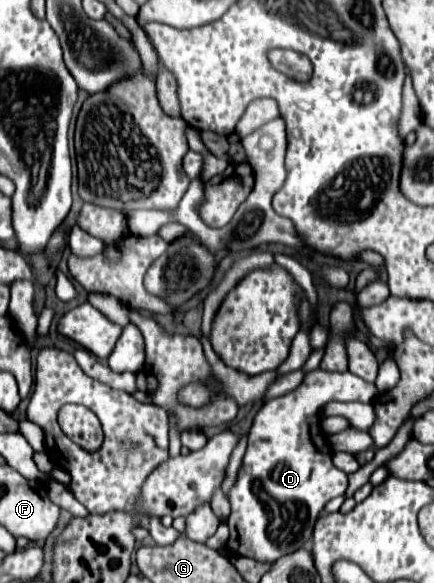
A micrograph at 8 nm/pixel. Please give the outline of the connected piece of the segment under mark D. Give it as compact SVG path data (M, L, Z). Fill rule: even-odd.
M313 370L307 372L299 388L261 406L247 434L243 466L229 494L231 516L227 526L231 536L227 548L231 552L259 562L275 562L283 554L299 550L311 538L323 506L347 490L347 474L333 466L333 450L319 428L319 410L331 400L373 402L375 396L375 384L351 372L331 374Z

